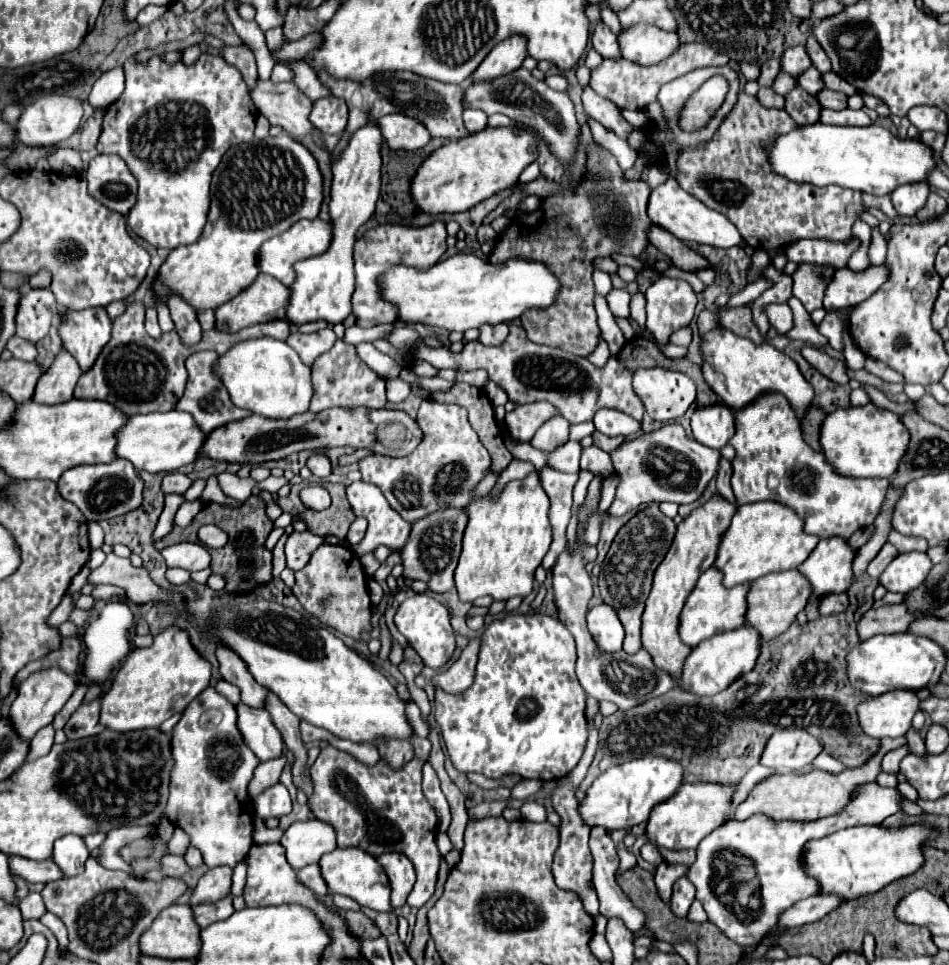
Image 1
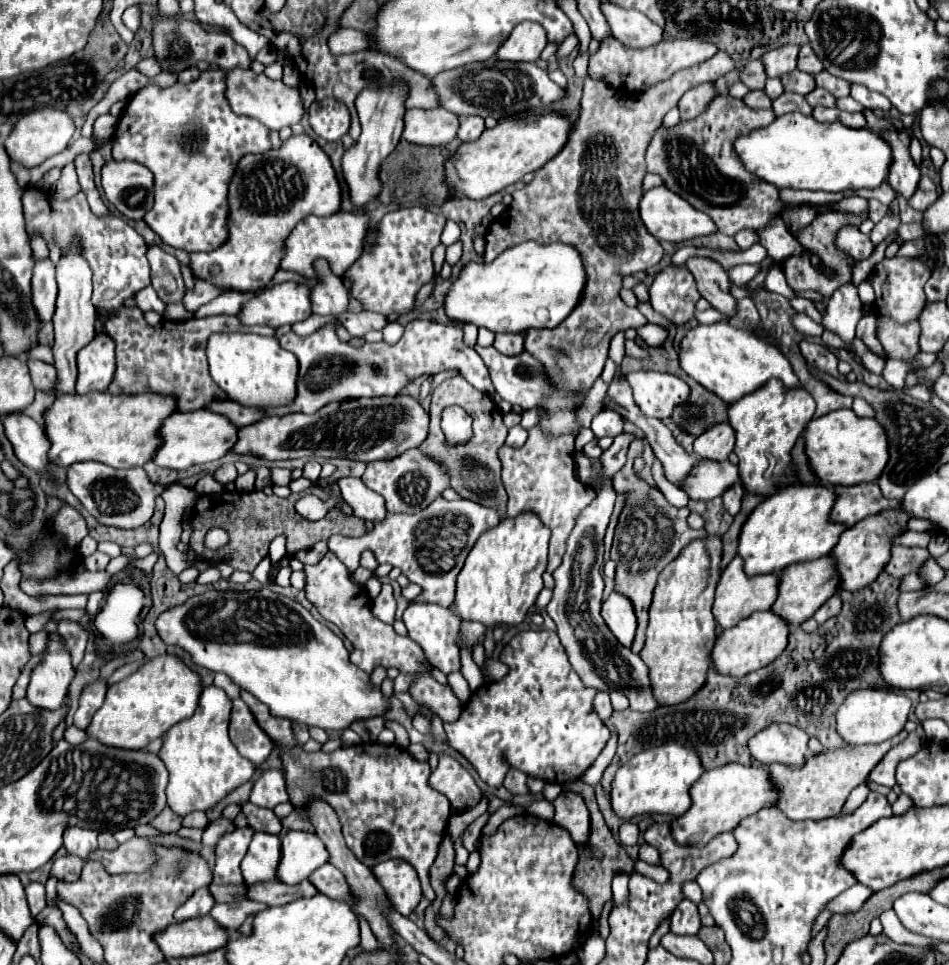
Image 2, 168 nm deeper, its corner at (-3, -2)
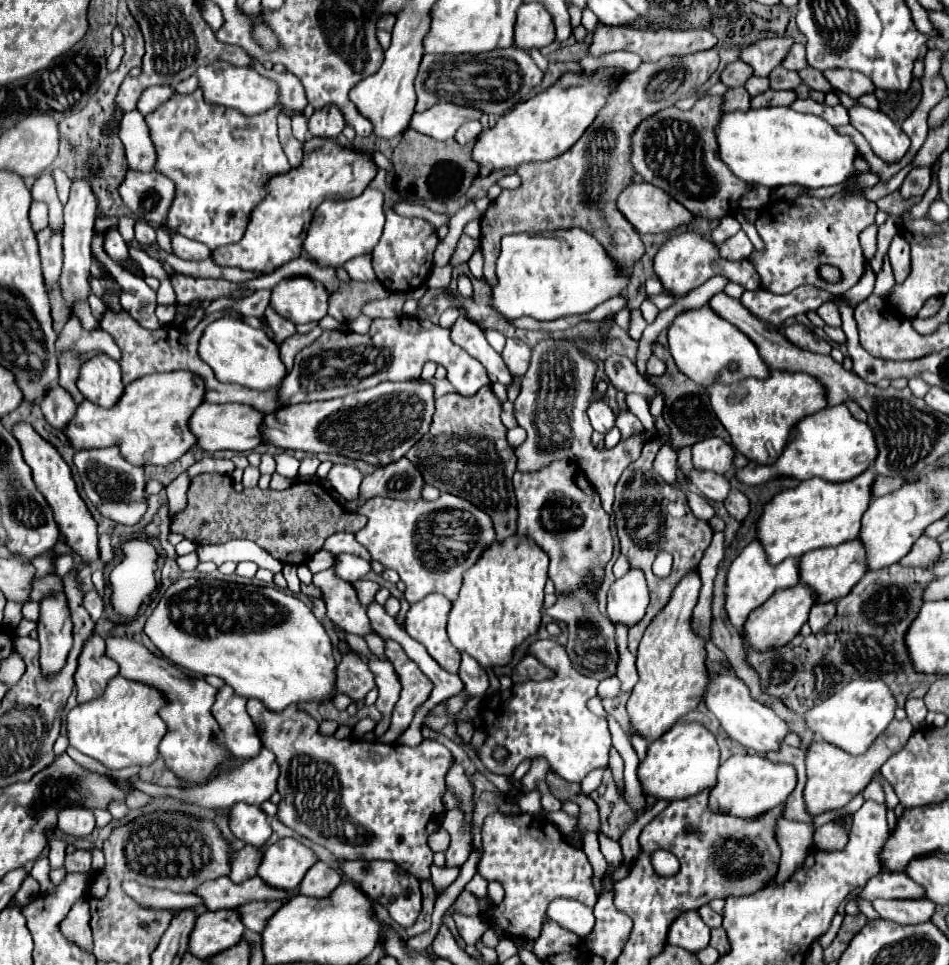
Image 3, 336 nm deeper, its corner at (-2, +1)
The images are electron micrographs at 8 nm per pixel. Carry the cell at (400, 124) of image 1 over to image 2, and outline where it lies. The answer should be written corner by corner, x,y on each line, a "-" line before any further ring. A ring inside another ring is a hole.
413,108
405,112
403,122
405,128
401,138
417,146
449,144
459,130
459,118
445,108
435,108
435,110

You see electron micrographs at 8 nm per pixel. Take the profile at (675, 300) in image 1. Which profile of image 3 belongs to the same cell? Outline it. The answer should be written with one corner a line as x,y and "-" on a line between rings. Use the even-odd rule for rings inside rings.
684,231
684,233
672,235
668,241
664,241
664,245
660,247
660,251
654,257
654,271
660,277
664,289
672,291
676,295
686,295
686,291
700,287
714,275
726,275
728,281
740,283
744,289
750,289
750,291
760,287
760,277
748,259
742,259
742,261
722,259
718,255
716,245
710,239
706,239
704,235
700,235
698,231

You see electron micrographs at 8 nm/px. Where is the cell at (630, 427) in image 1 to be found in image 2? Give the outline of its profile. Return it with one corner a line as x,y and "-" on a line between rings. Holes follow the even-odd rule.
601,410
591,422
591,430
597,438
603,438
603,436
615,438
615,436
623,434
623,424
625,424
625,420
617,412

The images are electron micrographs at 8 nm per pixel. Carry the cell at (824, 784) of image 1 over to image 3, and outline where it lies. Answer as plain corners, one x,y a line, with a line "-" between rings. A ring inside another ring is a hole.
894,719
890,723
890,727
886,727
886,731
870,745
870,749
858,757
842,751
840,747
830,745
826,741
812,743
810,749
806,751
808,781
806,781
806,789
804,789
804,799
806,799
808,811
816,817
824,811
832,811
832,809
840,809
840,807
848,805
874,779
874,775
882,767
882,763
886,763
890,755
898,753
906,745
912,731
914,731
914,727
908,719
902,719
902,721

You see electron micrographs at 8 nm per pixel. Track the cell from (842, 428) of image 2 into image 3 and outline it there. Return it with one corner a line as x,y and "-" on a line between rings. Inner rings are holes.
838,405
808,415
800,423
796,423
794,431
790,433
790,441
786,443
776,463
760,465
752,461
744,469
738,469
736,475
742,483
748,485
764,485
780,477
796,481
806,481
812,477
820,477
826,481
850,481
864,473
874,463
876,455
878,449
870,427
862,421
856,421
844,405

